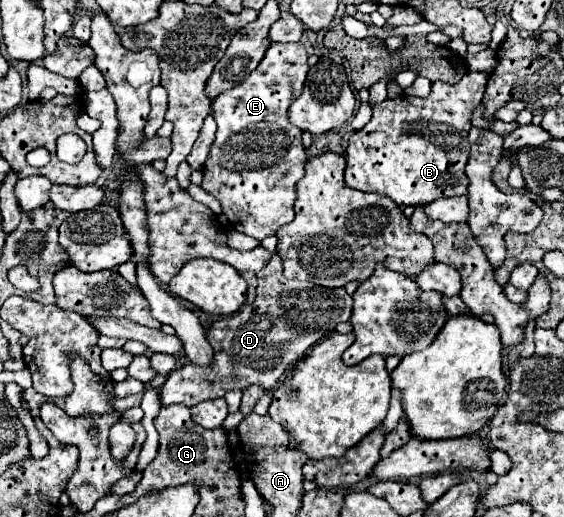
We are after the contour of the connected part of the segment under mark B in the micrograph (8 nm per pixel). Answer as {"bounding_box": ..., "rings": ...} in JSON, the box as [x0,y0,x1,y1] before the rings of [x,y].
{"bounding_box":[345,73,487,207],"rings":[[[467,73],[461,83],[449,85],[435,81],[427,97],[399,95],[395,99],[385,99],[379,105],[373,105],[373,119],[361,129],[355,131],[349,139],[345,151],[345,183],[353,189],[373,191],[391,197],[399,207],[405,205],[425,205],[439,197],[459,197],[467,195],[469,179],[465,175],[465,163],[469,157],[467,133],[471,129],[471,113],[481,103],[485,93],[487,73]]]}

